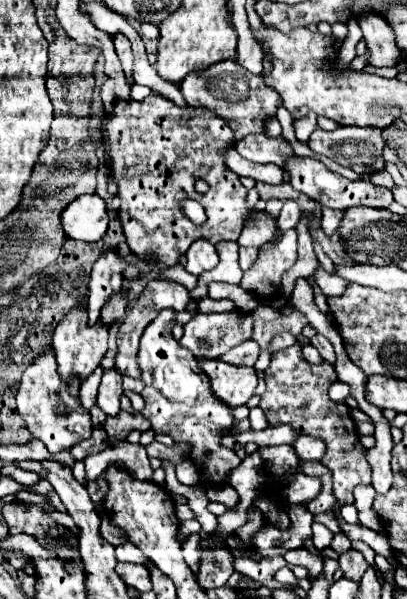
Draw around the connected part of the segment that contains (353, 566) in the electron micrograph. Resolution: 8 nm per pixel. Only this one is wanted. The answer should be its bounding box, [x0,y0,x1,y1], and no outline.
[340,549,368,581]

